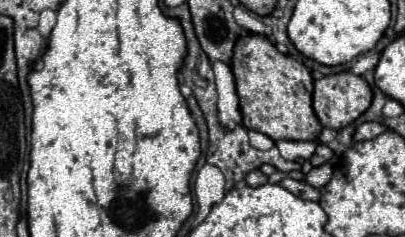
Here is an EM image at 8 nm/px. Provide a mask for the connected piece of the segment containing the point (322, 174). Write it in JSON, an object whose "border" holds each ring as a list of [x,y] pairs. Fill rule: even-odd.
{"border":[[[326,163],[326,165],[314,167],[314,169],[306,175],[306,181],[308,181],[312,187],[320,189],[320,187],[324,187],[324,185],[330,181],[330,177],[332,177],[332,165]]]}

